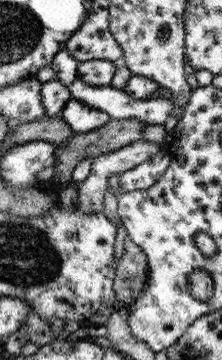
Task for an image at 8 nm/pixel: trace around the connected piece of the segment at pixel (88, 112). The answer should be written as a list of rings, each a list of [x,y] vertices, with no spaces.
[[[69,96],[69,100],[65,102],[63,110],[58,115],[75,133],[89,132],[93,128],[99,128],[101,124],[105,124],[110,118],[107,113],[87,106],[71,96]]]

